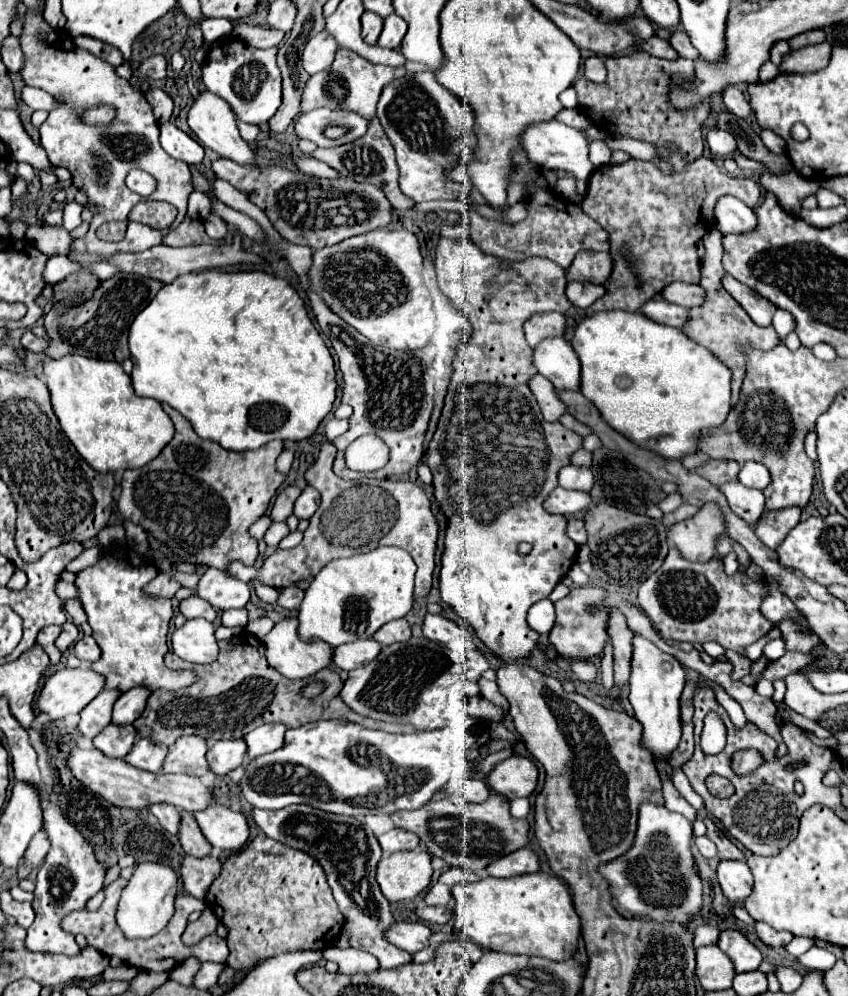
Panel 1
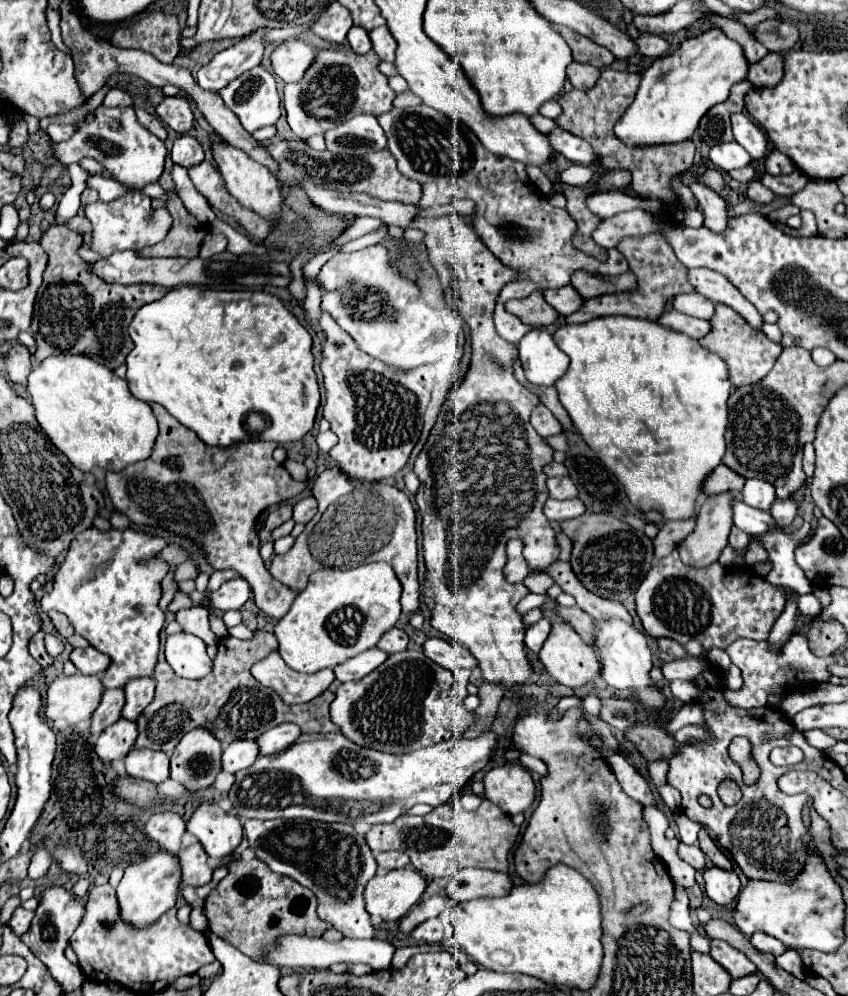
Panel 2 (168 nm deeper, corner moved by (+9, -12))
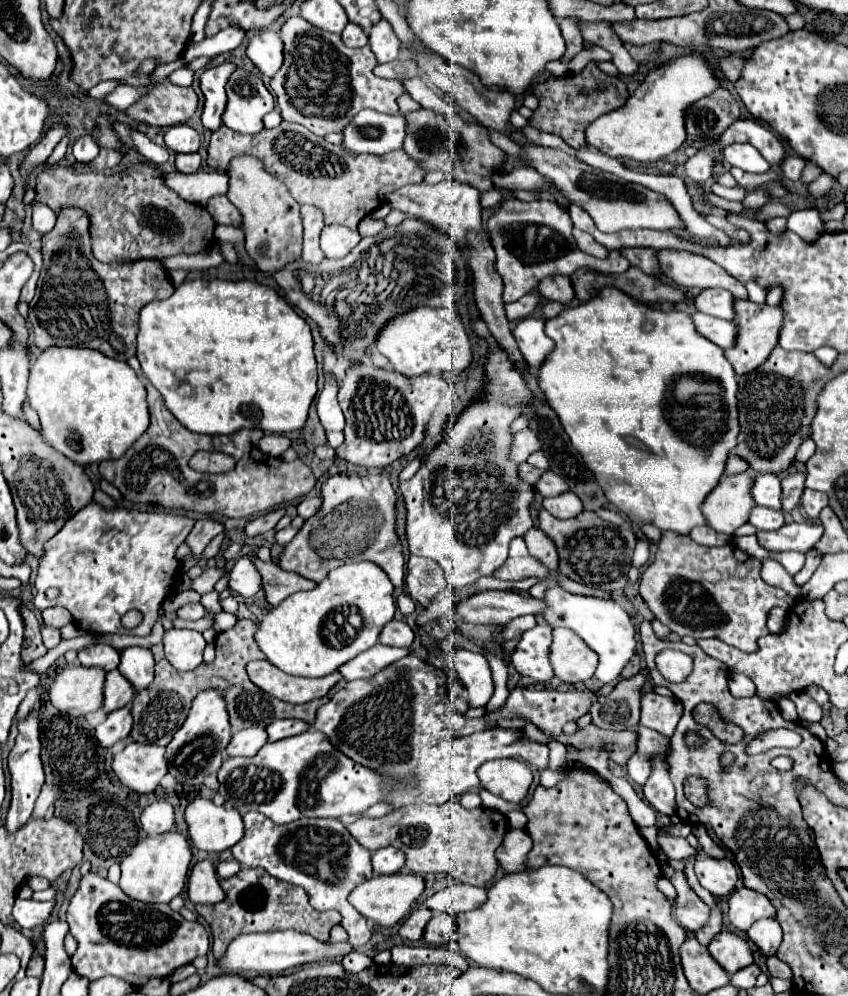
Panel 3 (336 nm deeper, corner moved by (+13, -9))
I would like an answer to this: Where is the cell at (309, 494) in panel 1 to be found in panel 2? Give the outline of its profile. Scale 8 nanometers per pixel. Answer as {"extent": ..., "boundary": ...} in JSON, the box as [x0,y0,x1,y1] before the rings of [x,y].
{"extent":[292,497,318,523],"boundary":[[[306,497],[306,499],[300,499],[296,505],[294,505],[294,515],[292,519],[296,523],[308,523],[318,511],[318,503],[314,497]]]}

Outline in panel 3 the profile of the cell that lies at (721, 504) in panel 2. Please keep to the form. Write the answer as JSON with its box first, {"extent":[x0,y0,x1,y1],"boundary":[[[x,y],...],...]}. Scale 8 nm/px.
{"extent":[702,474,756,534],"boundary":[[[748,474],[724,476],[720,484],[706,496],[702,504],[702,514],[706,524],[724,534],[734,534],[734,530],[746,524],[750,510],[756,506],[750,498],[750,480]]]}

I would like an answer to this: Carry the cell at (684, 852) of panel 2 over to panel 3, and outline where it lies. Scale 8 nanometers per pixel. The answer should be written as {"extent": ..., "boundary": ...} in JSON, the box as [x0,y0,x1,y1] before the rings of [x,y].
{"extent":[660,836,698,862],"boundary":[[[664,836],[660,838],[660,846],[666,850],[668,860],[676,860],[676,862],[686,862],[686,858],[692,858],[698,852],[694,846],[688,844],[686,838]]]}

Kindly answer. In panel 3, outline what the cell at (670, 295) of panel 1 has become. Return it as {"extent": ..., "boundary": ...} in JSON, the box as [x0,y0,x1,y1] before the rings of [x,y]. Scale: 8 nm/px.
{"extent":[692,288,734,320],"boundary":[[[708,288],[692,298],[692,304],[696,306],[698,312],[724,318],[724,320],[734,318],[732,302],[734,302],[732,294],[728,294],[728,290],[722,290],[722,288]]]}

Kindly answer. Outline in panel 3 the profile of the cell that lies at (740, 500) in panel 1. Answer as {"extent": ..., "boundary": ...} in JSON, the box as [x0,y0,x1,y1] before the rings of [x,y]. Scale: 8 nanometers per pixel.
{"extent":[748,506,784,530],"boundary":[[[754,506],[750,512],[748,522],[756,530],[778,530],[784,524],[784,514],[780,510],[770,510],[762,506]]]}

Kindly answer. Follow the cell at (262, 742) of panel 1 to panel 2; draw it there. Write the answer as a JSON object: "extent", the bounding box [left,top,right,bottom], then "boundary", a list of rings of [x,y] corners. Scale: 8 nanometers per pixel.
{"extent":[258,723,302,755],"boundary":[[[282,723],[282,725],[262,733],[258,737],[260,755],[274,755],[274,753],[280,753],[282,749],[288,749],[300,737],[300,733],[302,731],[294,723]]]}

